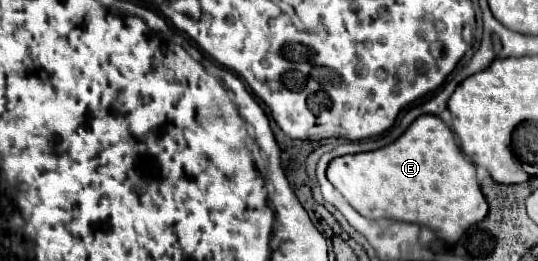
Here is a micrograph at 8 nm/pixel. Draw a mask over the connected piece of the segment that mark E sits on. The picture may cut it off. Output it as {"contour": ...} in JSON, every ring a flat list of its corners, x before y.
{"contour":[[432,114,416,118,396,142,384,148,332,160,326,174,332,186,362,216,428,226,446,242,456,242,464,230,488,212,476,180,476,166,462,154,452,130]]}

